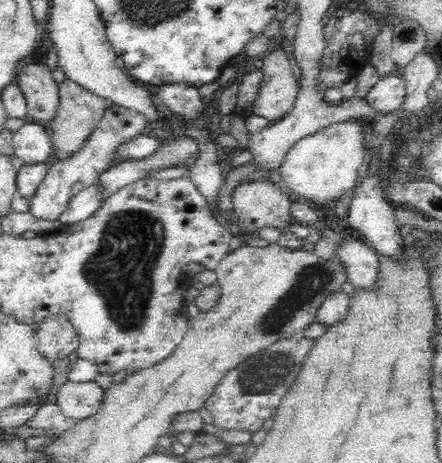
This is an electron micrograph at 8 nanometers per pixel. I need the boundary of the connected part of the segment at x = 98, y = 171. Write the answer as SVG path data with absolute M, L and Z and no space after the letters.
M109 104L94 132L75 154L62 159L52 159L48 163L48 174L30 199L29 212L38 219L58 222L60 216L67 210L72 196L90 187L90 184L109 170L109 165L115 158L116 148L139 134L147 133L150 124L141 112L133 108Z

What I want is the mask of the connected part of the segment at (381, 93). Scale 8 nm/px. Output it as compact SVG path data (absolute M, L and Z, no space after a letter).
M399 73L388 74L382 80L378 79L364 99L376 113L385 115L399 108L405 92L406 85L402 76Z

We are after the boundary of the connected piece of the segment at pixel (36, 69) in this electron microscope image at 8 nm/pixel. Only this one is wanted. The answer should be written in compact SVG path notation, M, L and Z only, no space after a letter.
M30 63L19 68L15 82L27 104L27 113L47 126L59 105L59 85L47 65Z

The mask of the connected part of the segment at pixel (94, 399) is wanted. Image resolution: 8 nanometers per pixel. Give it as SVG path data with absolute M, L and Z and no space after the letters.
M66 381L57 388L56 403L66 418L84 420L98 412L103 403L104 393L95 381Z

